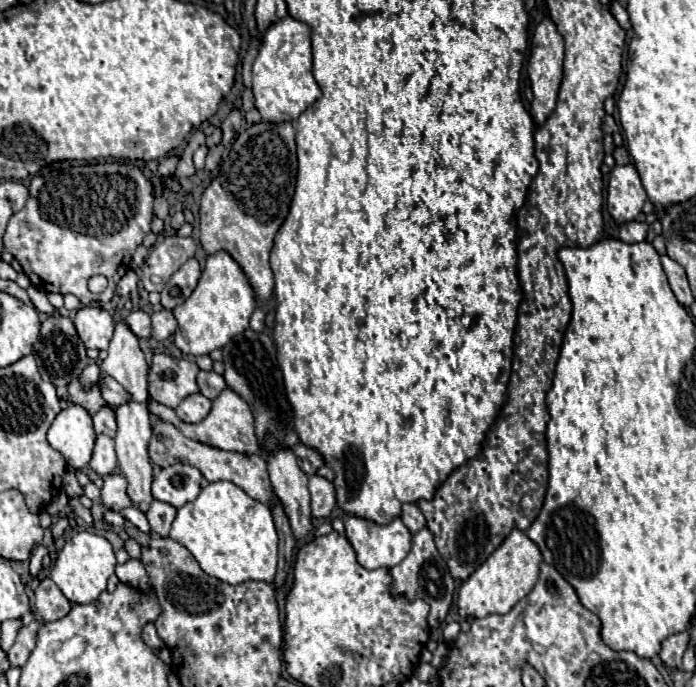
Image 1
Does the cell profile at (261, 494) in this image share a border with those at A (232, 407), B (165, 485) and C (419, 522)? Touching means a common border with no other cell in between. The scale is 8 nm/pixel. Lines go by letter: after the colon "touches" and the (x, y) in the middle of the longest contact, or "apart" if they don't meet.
A: touches (204, 442)
B: touches (187, 464)
C: apart

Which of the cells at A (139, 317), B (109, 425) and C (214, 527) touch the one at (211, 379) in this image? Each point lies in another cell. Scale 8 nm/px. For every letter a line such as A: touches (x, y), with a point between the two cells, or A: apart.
A: apart
B: apart
C: apart

